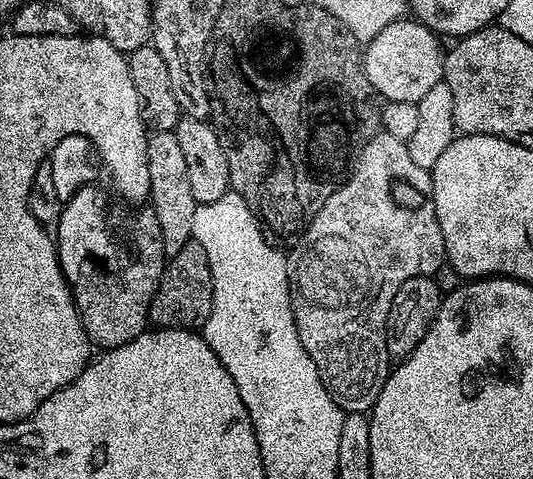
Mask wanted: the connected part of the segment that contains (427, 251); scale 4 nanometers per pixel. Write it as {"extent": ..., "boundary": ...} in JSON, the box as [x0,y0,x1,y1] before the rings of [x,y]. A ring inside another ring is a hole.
{"extent":[287,130,445,413],"boundary":[[[381,130],[359,148],[350,174],[304,228],[298,239],[300,244],[287,252],[288,288],[296,332],[318,369],[326,393],[345,413],[371,409],[388,379],[390,356],[384,326],[392,298],[402,281],[419,275],[435,276],[436,270],[445,266],[442,229],[429,194],[431,190],[432,176],[414,165],[407,142]]]}

